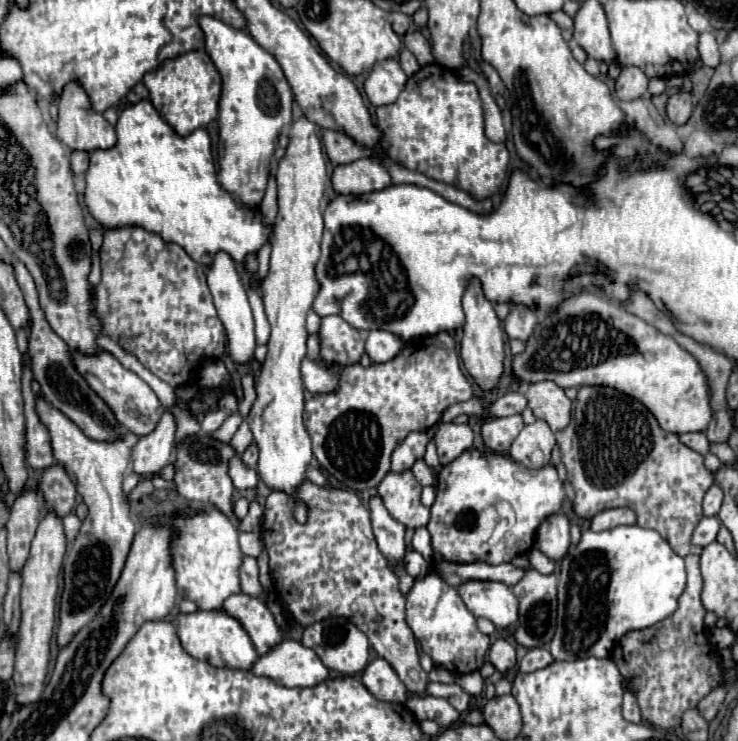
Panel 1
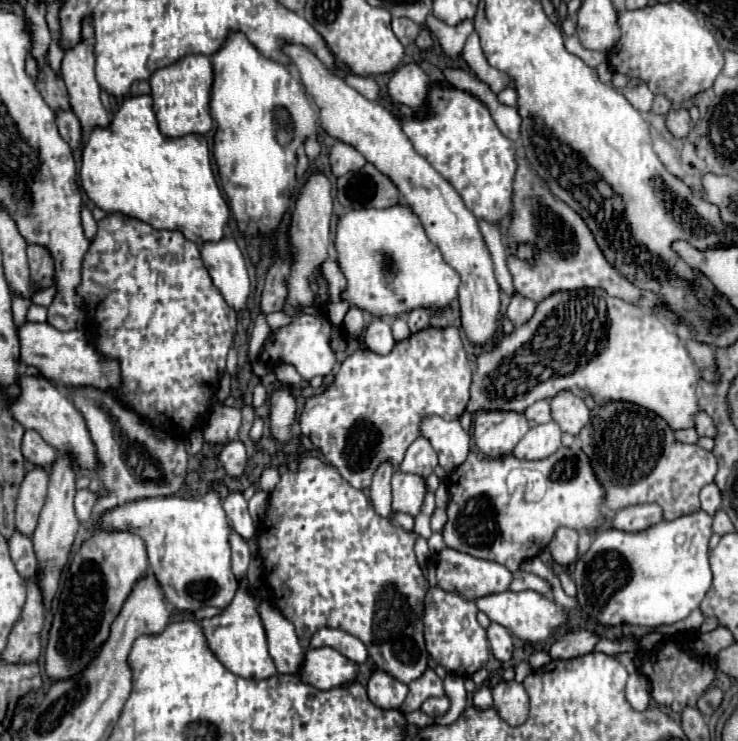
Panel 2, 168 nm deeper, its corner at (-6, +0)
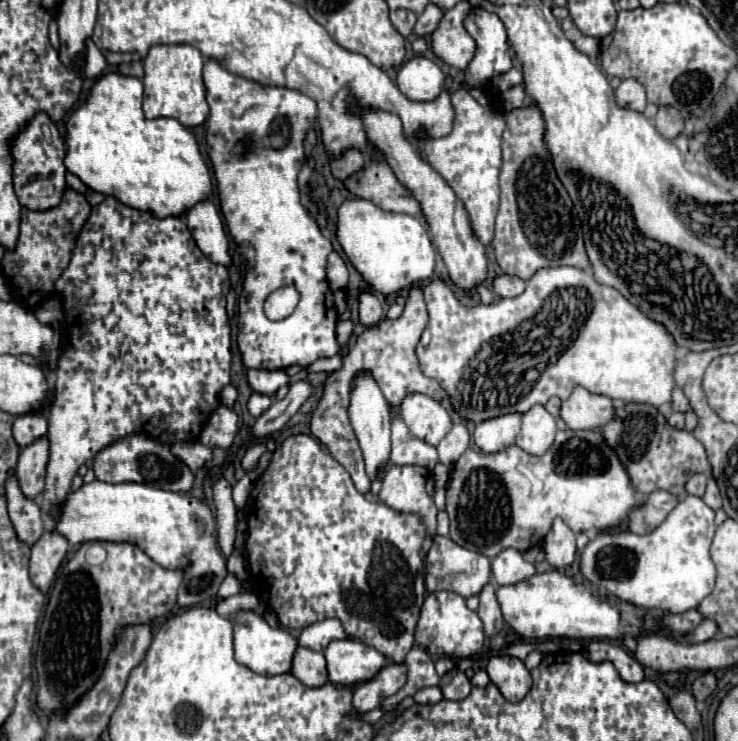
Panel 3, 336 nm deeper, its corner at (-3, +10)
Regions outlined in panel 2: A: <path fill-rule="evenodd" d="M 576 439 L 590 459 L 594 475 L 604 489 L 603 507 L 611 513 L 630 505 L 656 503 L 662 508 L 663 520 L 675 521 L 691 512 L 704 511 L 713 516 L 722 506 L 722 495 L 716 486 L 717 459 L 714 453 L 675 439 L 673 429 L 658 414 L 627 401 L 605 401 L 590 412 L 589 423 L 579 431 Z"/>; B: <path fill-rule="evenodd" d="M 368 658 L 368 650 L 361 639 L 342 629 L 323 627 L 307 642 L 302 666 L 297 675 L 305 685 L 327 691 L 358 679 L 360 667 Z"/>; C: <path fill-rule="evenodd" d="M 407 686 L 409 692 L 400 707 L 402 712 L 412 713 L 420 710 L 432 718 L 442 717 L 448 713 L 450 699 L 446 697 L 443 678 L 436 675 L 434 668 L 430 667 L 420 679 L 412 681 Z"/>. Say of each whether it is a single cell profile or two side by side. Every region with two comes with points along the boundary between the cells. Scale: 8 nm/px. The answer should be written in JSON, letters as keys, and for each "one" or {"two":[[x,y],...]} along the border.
{"A":{"two":[[714,482],[707,483],[698,493],[701,509]]},"B":{"two":[[307,646],[331,646],[360,666]]},"C":{"two":[[445,696],[430,696],[419,707],[420,709]]}}

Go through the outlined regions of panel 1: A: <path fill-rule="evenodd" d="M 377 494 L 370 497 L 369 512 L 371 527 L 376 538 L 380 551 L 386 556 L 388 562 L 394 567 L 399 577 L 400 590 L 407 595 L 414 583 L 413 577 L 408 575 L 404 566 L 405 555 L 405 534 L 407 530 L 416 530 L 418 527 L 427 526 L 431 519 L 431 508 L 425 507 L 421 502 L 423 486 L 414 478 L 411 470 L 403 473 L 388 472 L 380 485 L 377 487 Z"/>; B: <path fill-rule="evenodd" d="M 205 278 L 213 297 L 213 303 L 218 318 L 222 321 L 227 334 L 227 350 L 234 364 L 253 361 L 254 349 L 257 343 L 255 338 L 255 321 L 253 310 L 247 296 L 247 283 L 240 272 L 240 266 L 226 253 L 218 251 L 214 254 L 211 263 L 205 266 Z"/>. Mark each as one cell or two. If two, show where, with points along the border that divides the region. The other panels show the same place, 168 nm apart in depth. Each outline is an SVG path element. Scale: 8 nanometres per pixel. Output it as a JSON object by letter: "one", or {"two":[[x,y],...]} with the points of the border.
{"A":{"two":[[377,493],[385,508],[407,529]]},"B":"one"}

